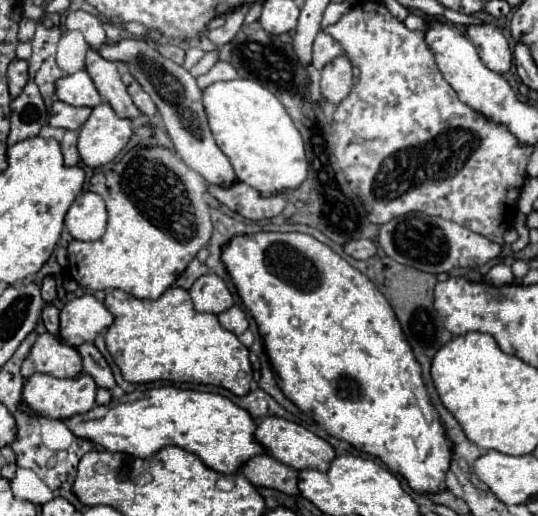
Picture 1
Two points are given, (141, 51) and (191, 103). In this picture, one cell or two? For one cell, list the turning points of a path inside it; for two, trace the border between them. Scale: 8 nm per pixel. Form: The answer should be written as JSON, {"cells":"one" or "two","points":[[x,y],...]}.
{"cells":"one","points":[[160,85]]}

